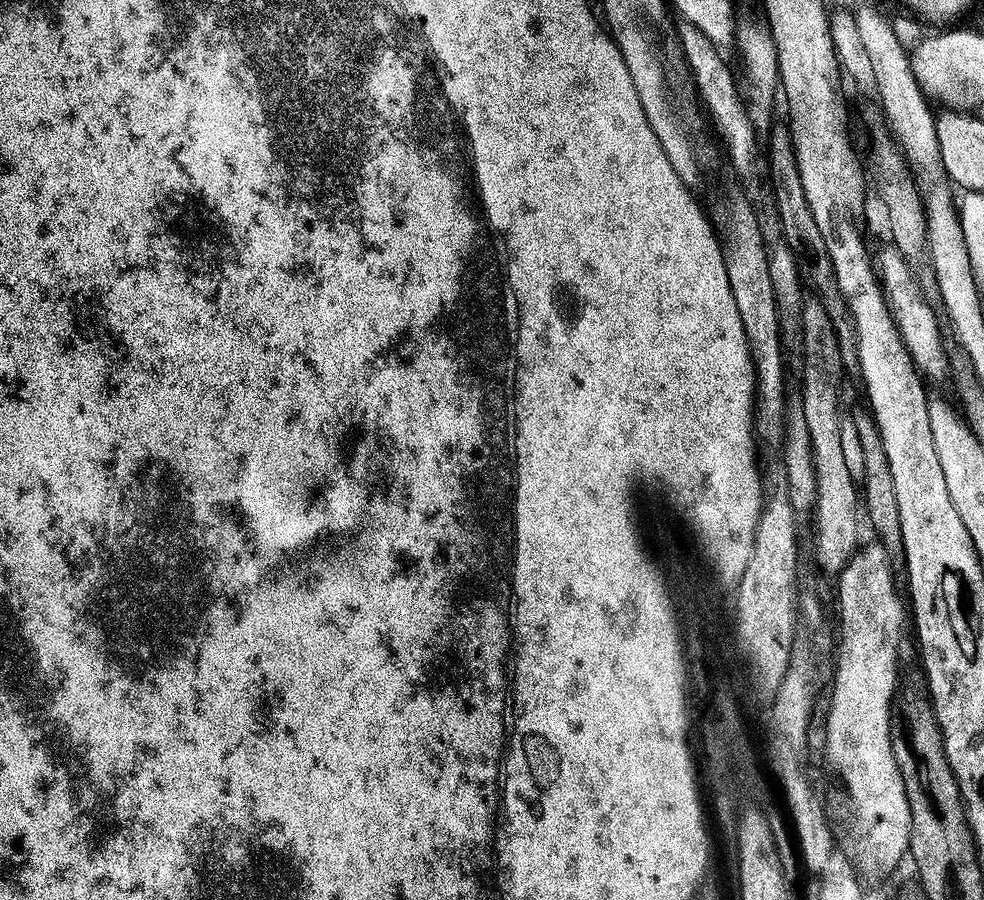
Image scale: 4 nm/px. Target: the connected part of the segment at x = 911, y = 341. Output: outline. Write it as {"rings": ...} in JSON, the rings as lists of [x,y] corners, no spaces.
{"rings":[[[887,246],[880,253],[878,251],[875,253],[874,264],[884,288],[884,296],[891,306],[892,316],[895,318],[896,325],[903,336],[903,341],[906,342],[907,349],[910,350],[916,367],[927,379],[944,379],[948,374],[948,356],[940,330],[940,322],[933,308],[924,298],[925,291],[920,287],[919,279],[912,271],[908,260],[896,247]]]}

